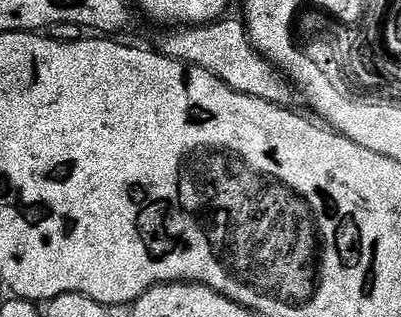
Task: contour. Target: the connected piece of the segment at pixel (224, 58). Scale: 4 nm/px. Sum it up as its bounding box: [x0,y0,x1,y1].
[154,17,298,107]

